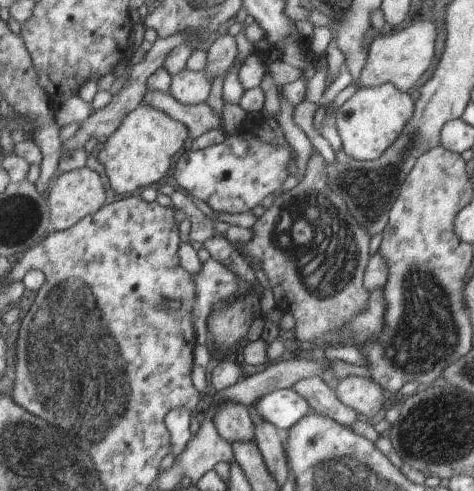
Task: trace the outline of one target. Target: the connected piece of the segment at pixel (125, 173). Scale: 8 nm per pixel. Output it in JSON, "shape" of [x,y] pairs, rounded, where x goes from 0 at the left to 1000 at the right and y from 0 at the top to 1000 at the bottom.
{"shape":[[[297,210],[276,226],[259,242],[255,259],[226,281],[207,314],[238,389],[251,397],[272,397],[293,381],[314,381],[344,365],[361,340],[365,316],[386,299],[399,275],[395,261],[352,228],[308,210]]]}

